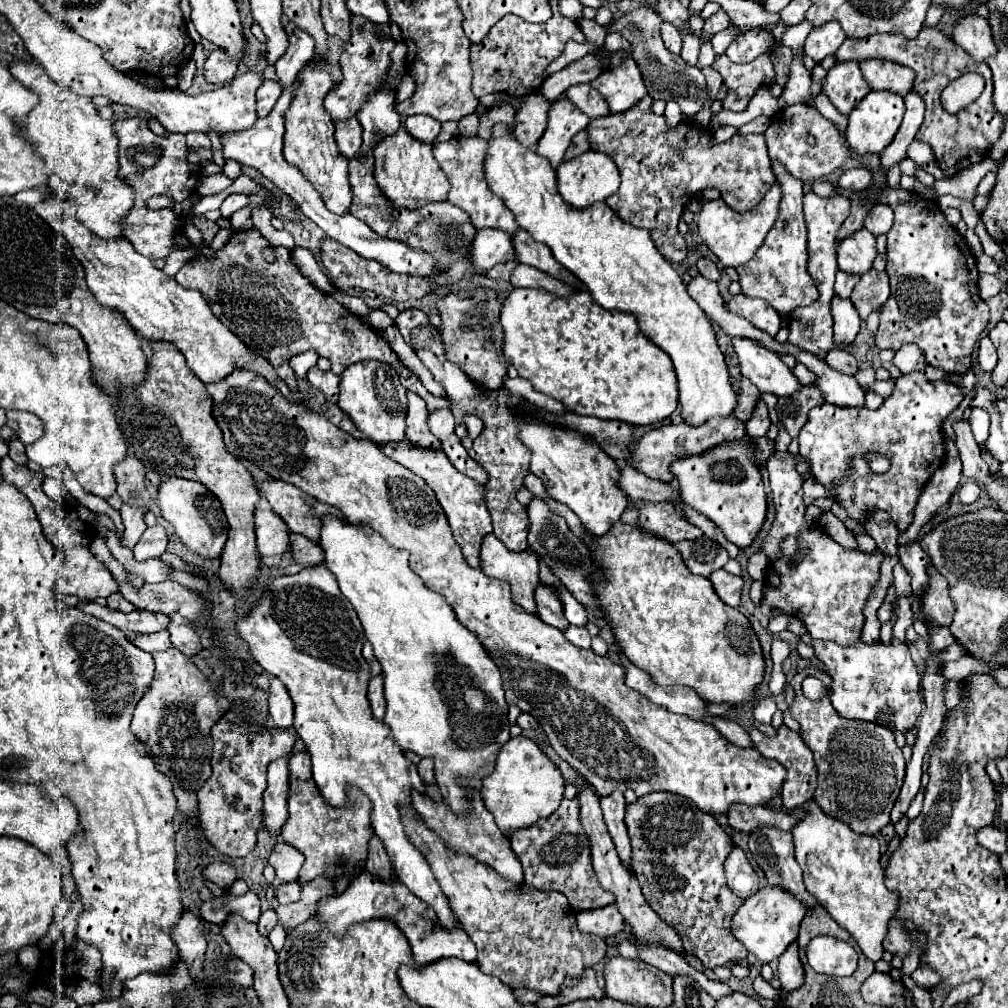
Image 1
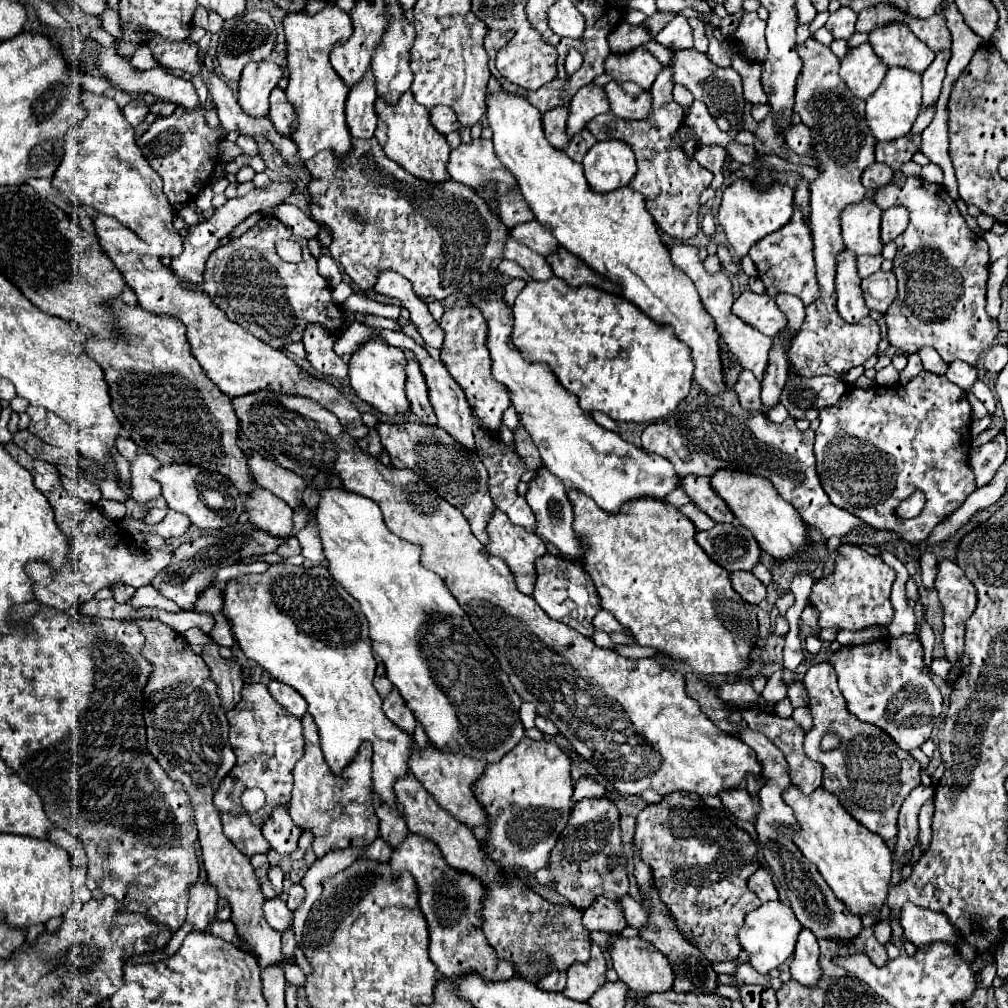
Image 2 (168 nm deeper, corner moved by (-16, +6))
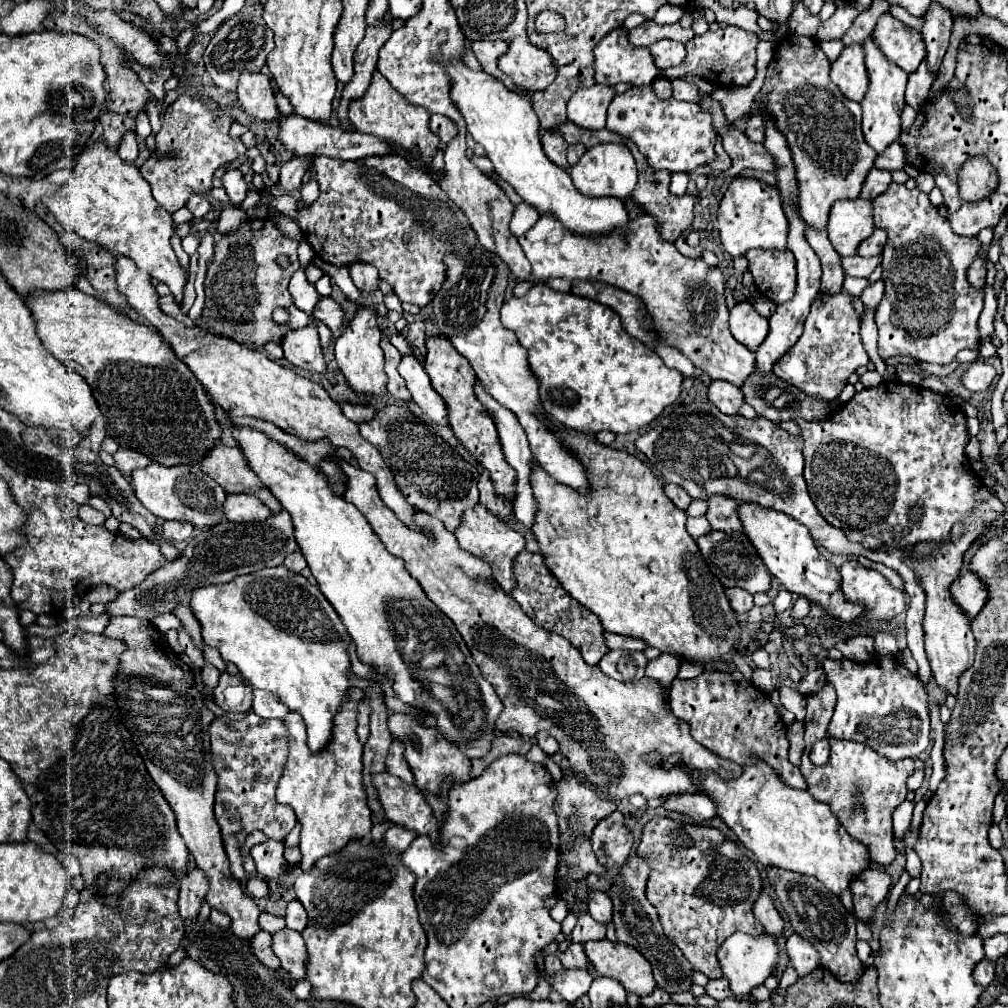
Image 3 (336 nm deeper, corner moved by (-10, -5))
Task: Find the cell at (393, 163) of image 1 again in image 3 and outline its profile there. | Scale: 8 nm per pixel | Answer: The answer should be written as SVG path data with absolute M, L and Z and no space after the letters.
M374 71L366 93L360 99L352 99L348 109L350 109L348 111L350 121L358 131L378 135L382 139L390 139L390 141L398 143L398 147L402 147L402 151L410 151L410 155L422 155L422 159L426 159L426 163L432 161L432 157L440 145L440 139L428 129L430 113L422 107L414 107L412 103L408 103L398 91L394 91L394 87L388 83L388 79L380 71Z

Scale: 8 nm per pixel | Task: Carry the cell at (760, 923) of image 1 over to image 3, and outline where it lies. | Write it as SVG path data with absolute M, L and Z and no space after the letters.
M734 933L720 945L716 955L718 955L722 975L728 979L732 993L740 997L740 995L748 995L752 987L762 985L766 977L772 975L772 967L778 961L778 947L776 947L776 939L770 935L752 937L746 933Z

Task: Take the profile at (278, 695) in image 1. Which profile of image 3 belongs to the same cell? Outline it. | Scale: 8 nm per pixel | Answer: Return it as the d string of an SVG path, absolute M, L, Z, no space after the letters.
M254 689L252 691L252 711L258 715L258 717L264 717L264 719L282 719L290 709L280 703L274 695L270 695L268 691L258 691Z

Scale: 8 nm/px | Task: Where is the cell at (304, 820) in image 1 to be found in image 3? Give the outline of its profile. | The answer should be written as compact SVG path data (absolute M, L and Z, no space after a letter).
M352 689L346 703L338 707L334 715L332 739L326 749L312 753L306 745L306 725L302 715L290 711L282 721L288 727L288 759L282 769L282 777L276 789L276 801L290 805L302 823L300 869L310 871L316 859L340 851L350 839L368 839L372 829L372 813L366 805L366 791L362 783L362 743L356 735L358 725L358 703L362 691Z

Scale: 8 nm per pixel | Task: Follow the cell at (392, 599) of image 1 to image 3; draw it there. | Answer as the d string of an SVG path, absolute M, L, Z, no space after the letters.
M232 423L232 437L238 441L248 467L270 489L280 507L290 513L300 553L318 581L318 589L326 595L346 625L346 631L354 639L360 661L374 665L380 671L392 671L392 687L400 701L412 707L418 705L426 713L436 713L436 729L450 743L454 743L470 759L484 757L490 751L490 741L496 737L494 723L502 711L502 703L492 685L480 675L478 665L474 665L474 659L452 621L426 597L420 583L408 575L402 559L386 551L382 541L374 535L370 523L366 523L366 517L330 489L328 477L320 467L310 465L256 429Z

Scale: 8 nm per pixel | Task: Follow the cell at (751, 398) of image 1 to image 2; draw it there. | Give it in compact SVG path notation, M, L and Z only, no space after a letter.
M742 370L738 384L736 384L736 394L740 398L740 404L744 406L744 410L760 410L760 382L756 380L756 376L748 370Z

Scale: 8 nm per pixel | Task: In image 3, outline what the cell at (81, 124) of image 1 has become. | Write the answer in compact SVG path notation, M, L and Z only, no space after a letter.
M96 141L78 155L70 179L54 197L44 197L44 205L64 229L74 231L82 239L92 241L114 255L132 259L138 269L146 271L156 281L166 283L176 303L182 305L182 289L188 281L188 273L178 263L170 243L174 221L170 213L158 207L150 193L150 185L144 181L136 165L124 163L118 153L102 147L102 141Z

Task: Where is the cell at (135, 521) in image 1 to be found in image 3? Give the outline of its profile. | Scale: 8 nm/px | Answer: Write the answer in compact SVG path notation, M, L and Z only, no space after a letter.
M118 449L114 455L114 461L116 461L116 467L124 473L124 475L130 475L130 471L134 469L142 469L150 463L150 459L134 449Z

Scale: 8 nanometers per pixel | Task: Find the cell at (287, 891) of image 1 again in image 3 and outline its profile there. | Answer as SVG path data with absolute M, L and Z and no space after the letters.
M298 901L288 903L286 927L294 929L294 931L304 931L304 927L306 927L306 911L304 911L302 903L298 903Z

